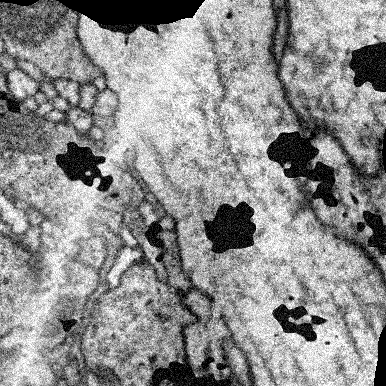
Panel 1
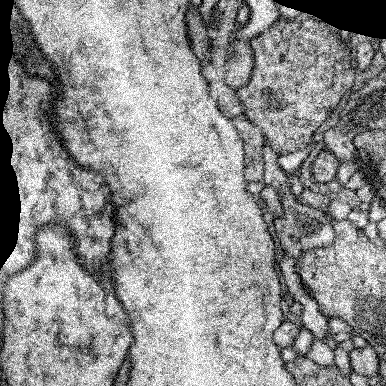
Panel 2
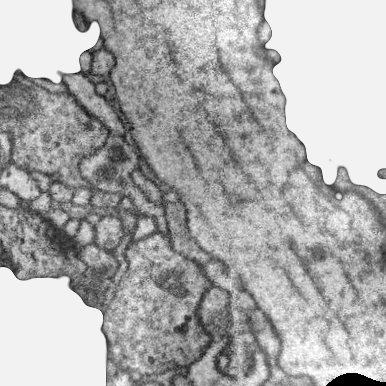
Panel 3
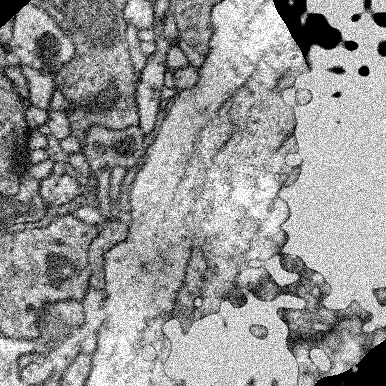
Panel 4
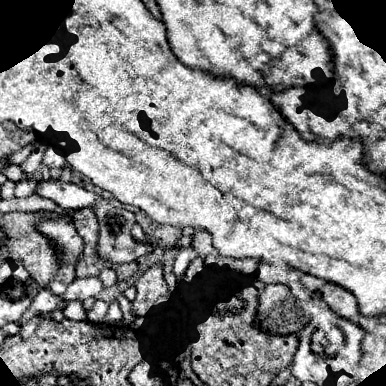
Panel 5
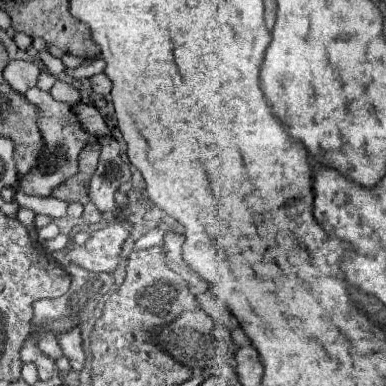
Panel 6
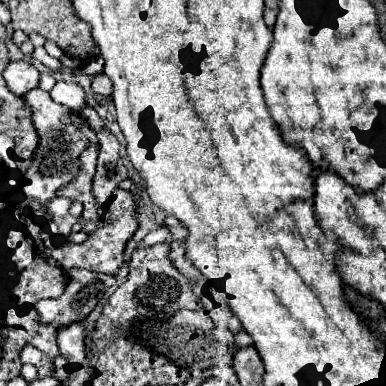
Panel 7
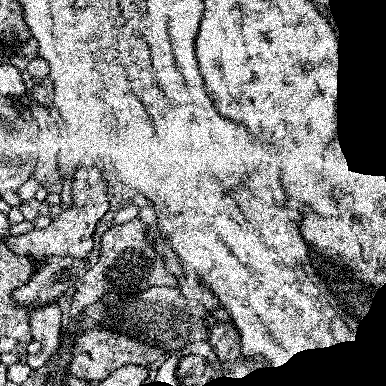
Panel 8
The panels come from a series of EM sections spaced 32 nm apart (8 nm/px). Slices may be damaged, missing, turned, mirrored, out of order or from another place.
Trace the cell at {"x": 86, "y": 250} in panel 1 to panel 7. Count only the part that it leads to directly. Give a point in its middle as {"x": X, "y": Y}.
{"x": 103, "y": 252}

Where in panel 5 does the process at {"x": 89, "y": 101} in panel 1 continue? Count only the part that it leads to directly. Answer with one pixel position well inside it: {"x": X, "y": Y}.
{"x": 33, "y": 165}

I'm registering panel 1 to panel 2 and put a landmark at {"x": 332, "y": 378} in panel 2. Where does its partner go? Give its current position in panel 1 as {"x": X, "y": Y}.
{"x": 51, "y": 65}

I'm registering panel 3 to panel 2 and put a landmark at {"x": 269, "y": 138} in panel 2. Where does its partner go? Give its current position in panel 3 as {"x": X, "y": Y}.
{"x": 168, "y": 247}

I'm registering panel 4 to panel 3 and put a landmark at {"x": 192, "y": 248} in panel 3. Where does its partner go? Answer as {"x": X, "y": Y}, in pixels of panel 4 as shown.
{"x": 98, "y": 265}

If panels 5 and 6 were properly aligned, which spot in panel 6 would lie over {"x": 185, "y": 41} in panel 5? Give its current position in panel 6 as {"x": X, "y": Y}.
{"x": 276, "y": 65}

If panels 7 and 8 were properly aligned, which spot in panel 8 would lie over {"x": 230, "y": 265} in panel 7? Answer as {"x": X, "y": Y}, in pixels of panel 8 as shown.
{"x": 199, "y": 240}

